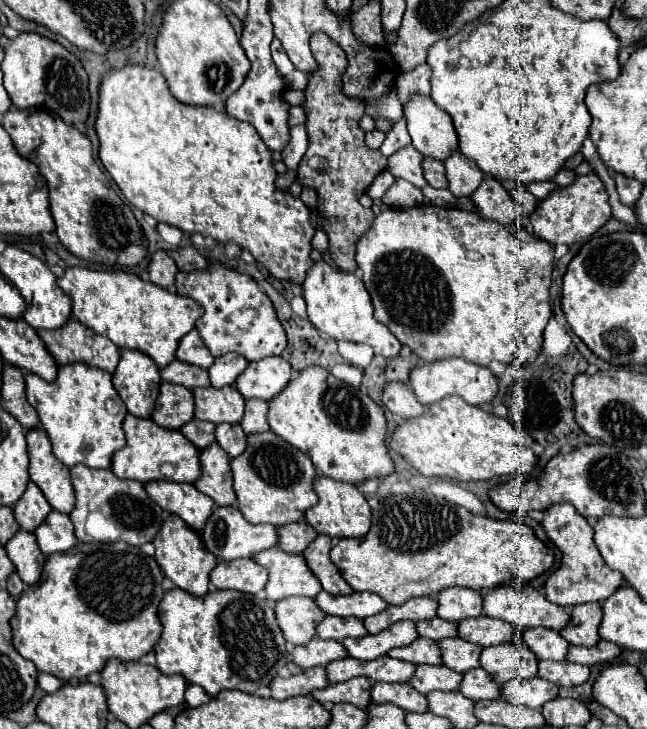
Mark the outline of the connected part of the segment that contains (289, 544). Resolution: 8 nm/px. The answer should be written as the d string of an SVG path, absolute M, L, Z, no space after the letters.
M300 519L298 523L290 523L286 527L278 527L276 531L278 547L286 553L302 553L318 535L314 527L310 527L310 523L306 523L304 519Z

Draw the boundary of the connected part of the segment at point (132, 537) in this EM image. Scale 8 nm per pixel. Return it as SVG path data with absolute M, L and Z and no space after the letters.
M86 465L72 467L70 475L76 493L76 505L70 511L70 519L74 523L78 541L112 543L122 539L140 547L154 539L162 525L162 509L146 495L142 483L134 479L118 479L112 469L92 469Z

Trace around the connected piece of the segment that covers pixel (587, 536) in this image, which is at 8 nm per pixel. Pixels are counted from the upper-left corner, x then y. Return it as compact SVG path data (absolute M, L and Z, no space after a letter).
M556 503L554 507L544 511L542 517L542 527L548 535L548 539L558 547L558 551L562 553L562 563L556 571L552 571L544 583L544 591L546 591L546 599L550 599L552 603L560 605L560 607L574 607L578 603L590 603L590 601L604 601L608 599L622 583L622 575L614 569L610 569L600 551L594 545L592 539L592 525L578 515L578 511L574 507L570 507L570 503Z

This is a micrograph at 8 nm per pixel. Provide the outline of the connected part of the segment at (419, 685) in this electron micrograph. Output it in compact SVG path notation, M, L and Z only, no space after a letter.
M418 665L410 685L422 695L430 691L456 691L462 681L462 675L448 669L446 665Z

